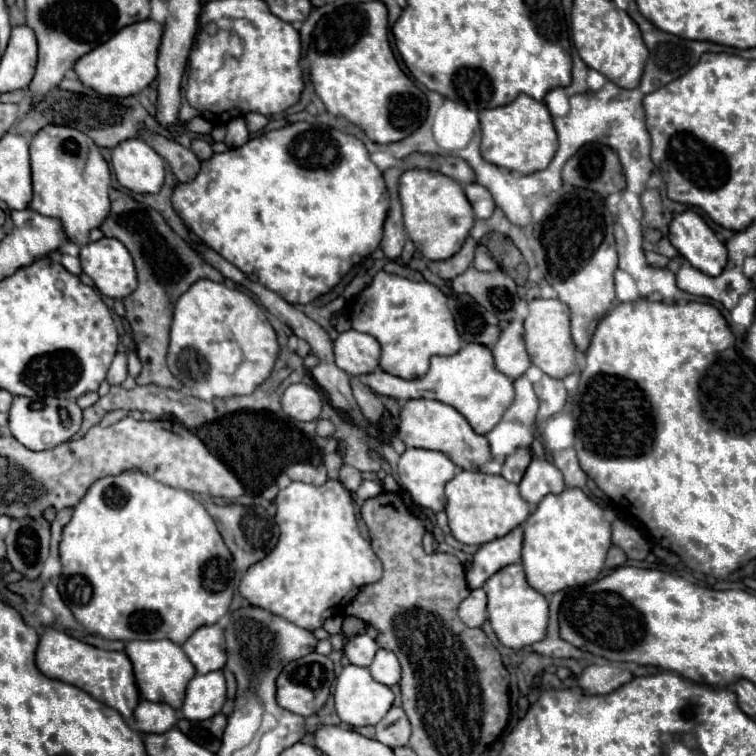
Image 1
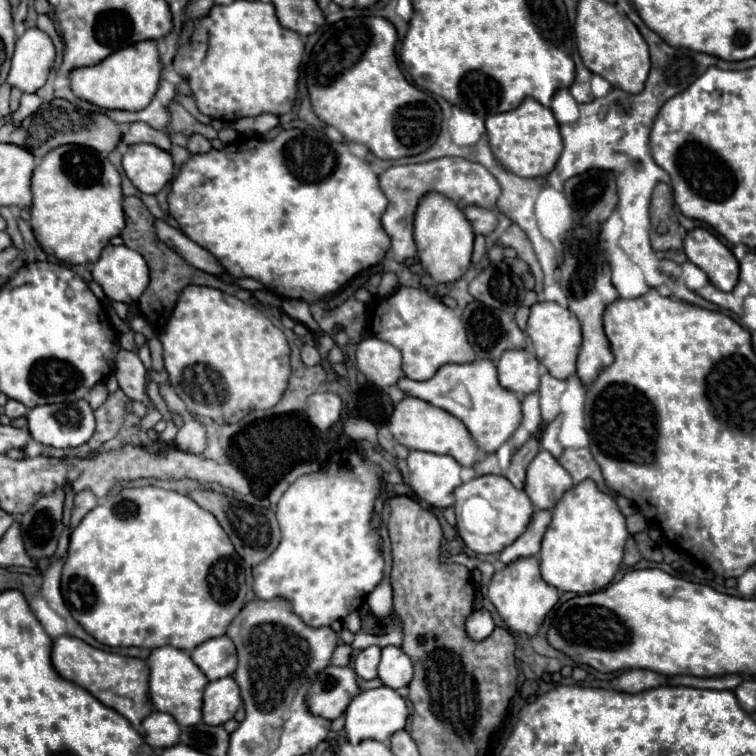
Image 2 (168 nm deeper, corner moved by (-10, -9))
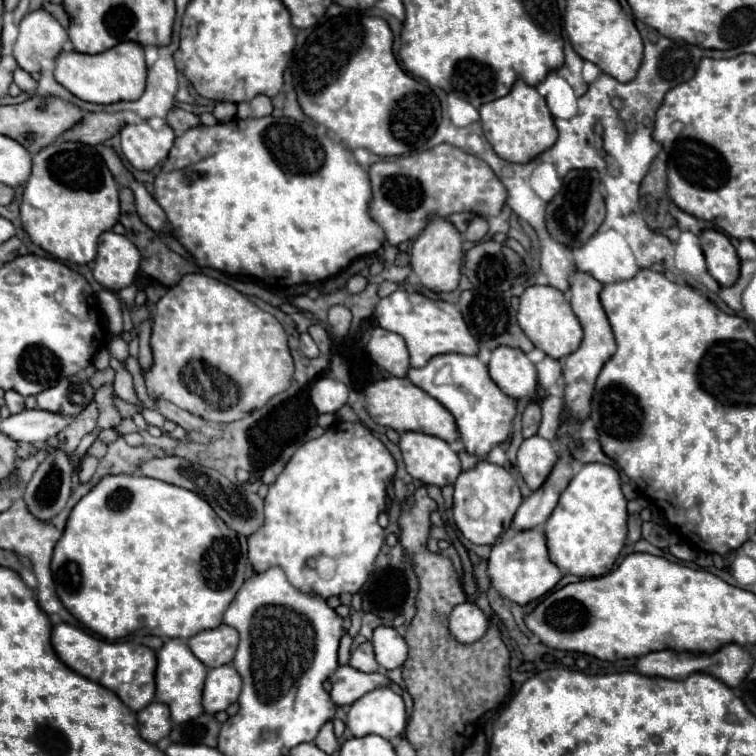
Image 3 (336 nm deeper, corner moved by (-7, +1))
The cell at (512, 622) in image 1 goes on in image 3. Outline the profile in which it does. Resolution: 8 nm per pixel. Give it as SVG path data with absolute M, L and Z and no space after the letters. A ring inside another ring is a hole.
M525 530L521 534L509 536L513 538L499 540L493 544L491 556L487 560L487 576L491 580L491 586L499 592L501 598L525 606L553 590L563 574L557 566L553 566L553 562L549 562L545 536L541 530Z

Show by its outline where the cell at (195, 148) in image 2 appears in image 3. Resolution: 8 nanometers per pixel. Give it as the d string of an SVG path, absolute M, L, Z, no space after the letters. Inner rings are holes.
M171 110L171 112L169 112L169 118L167 118L165 122L175 130L175 136L181 136L181 134L187 132L189 128L201 126L199 116L191 114L191 112L185 112L185 110Z

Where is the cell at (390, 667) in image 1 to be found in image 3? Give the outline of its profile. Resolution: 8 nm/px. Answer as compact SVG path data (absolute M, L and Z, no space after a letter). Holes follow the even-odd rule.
M379 626L379 628L375 628L371 644L375 648L377 664L383 670L401 668L403 662L407 660L407 644L399 636L399 632L395 628L391 628L391 626Z

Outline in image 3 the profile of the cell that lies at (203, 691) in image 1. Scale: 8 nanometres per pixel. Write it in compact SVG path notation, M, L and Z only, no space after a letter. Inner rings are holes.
M231 664L211 668L203 690L205 712L215 714L219 710L227 710L233 702L237 702L239 692L241 692L241 676L237 674L237 670L233 670Z

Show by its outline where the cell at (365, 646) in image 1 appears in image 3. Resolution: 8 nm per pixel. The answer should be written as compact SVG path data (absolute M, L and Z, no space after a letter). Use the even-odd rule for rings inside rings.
M363 642L363 644L359 644L359 646L353 650L351 660L349 660L349 666L357 668L357 670L361 670L361 672L377 672L377 670L379 670L371 642Z

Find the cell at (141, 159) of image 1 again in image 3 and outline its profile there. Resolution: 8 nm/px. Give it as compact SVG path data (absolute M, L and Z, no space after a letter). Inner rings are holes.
M139 122L127 124L121 130L123 156L129 160L133 168L141 172L151 172L155 166L159 166L167 158L173 140L175 134L169 126L153 130L147 122Z

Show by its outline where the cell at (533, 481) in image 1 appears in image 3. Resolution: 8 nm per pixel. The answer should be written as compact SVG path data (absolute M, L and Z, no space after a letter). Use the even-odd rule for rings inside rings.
M531 436L523 440L517 452L517 470L527 482L527 486L535 492L549 478L553 466L557 464L557 452L549 440L541 436Z

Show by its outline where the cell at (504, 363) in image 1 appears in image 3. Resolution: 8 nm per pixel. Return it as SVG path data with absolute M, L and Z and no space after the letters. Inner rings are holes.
M499 346L489 360L493 382L511 398L529 398L537 390L537 370L523 350Z

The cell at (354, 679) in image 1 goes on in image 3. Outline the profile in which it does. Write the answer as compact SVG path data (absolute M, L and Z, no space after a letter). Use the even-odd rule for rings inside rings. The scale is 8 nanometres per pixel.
M389 686L375 688L351 704L347 714L347 730L351 736L379 734L387 740L405 732L407 710L403 698Z

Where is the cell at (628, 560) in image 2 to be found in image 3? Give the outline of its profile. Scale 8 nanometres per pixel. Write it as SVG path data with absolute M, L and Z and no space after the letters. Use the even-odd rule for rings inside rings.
M631 514L629 516L629 534L627 534L627 542L635 544L637 540L641 540L641 518L639 514Z

